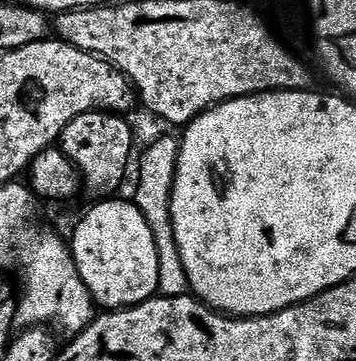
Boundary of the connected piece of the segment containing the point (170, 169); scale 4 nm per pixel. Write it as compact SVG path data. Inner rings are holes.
M166 134L163 138L158 138L146 151L142 154L142 159L137 159L136 170L138 166L138 187L134 190L134 195L132 195L132 201L134 205L140 208L140 212L144 216L144 220L148 220L148 228L152 228L152 240L156 240L156 256L160 260L160 280L158 281L158 294L163 298L184 298L187 297L188 291L190 290L190 285L188 284L188 276L184 272L184 260L180 260L180 248L176 248L176 232L172 228L172 184L176 178L176 164L178 163L178 157L180 156L180 148L182 147L181 141L177 137L174 138L170 134Z

